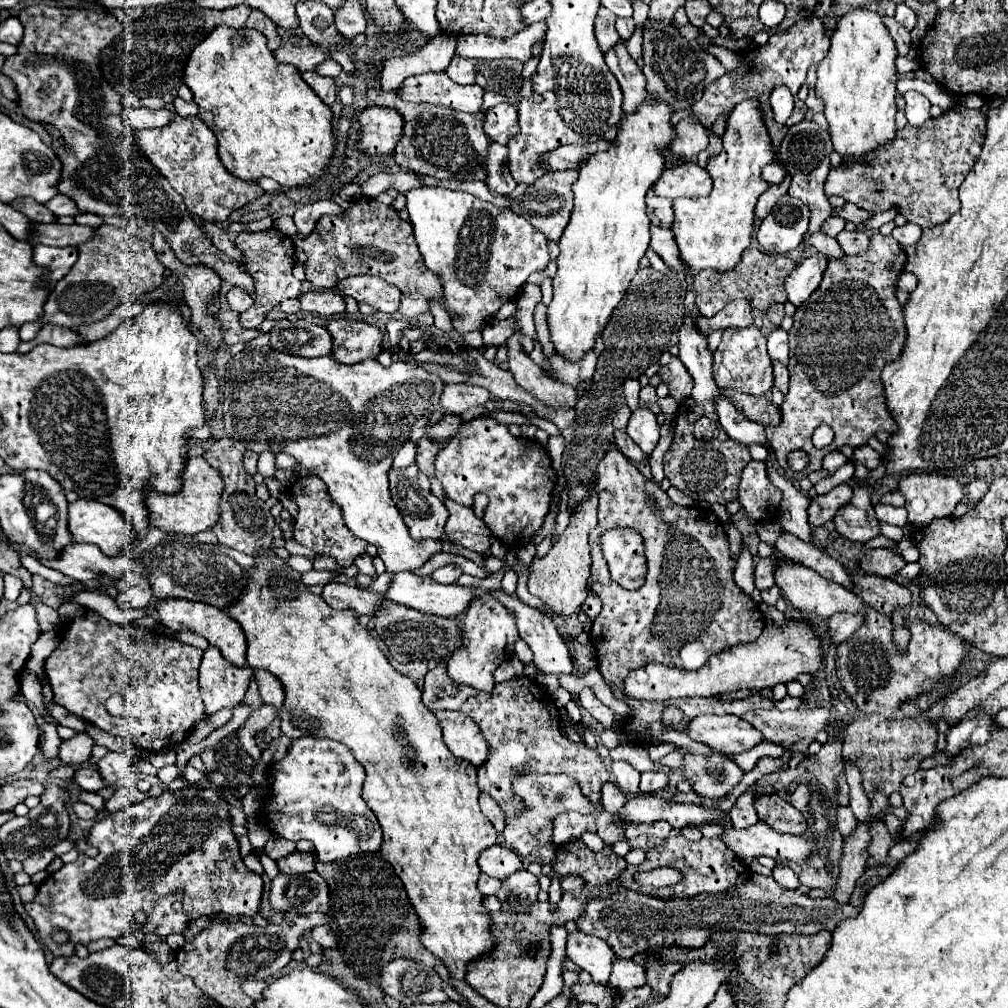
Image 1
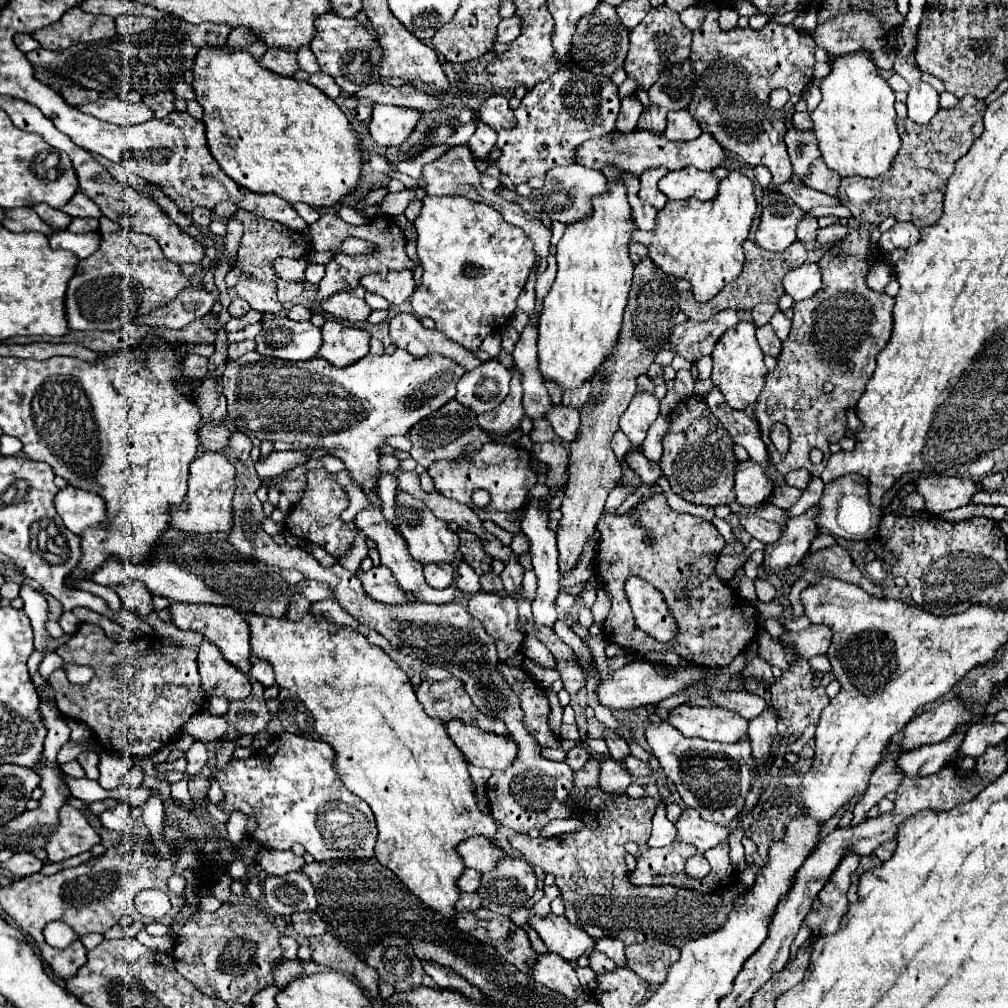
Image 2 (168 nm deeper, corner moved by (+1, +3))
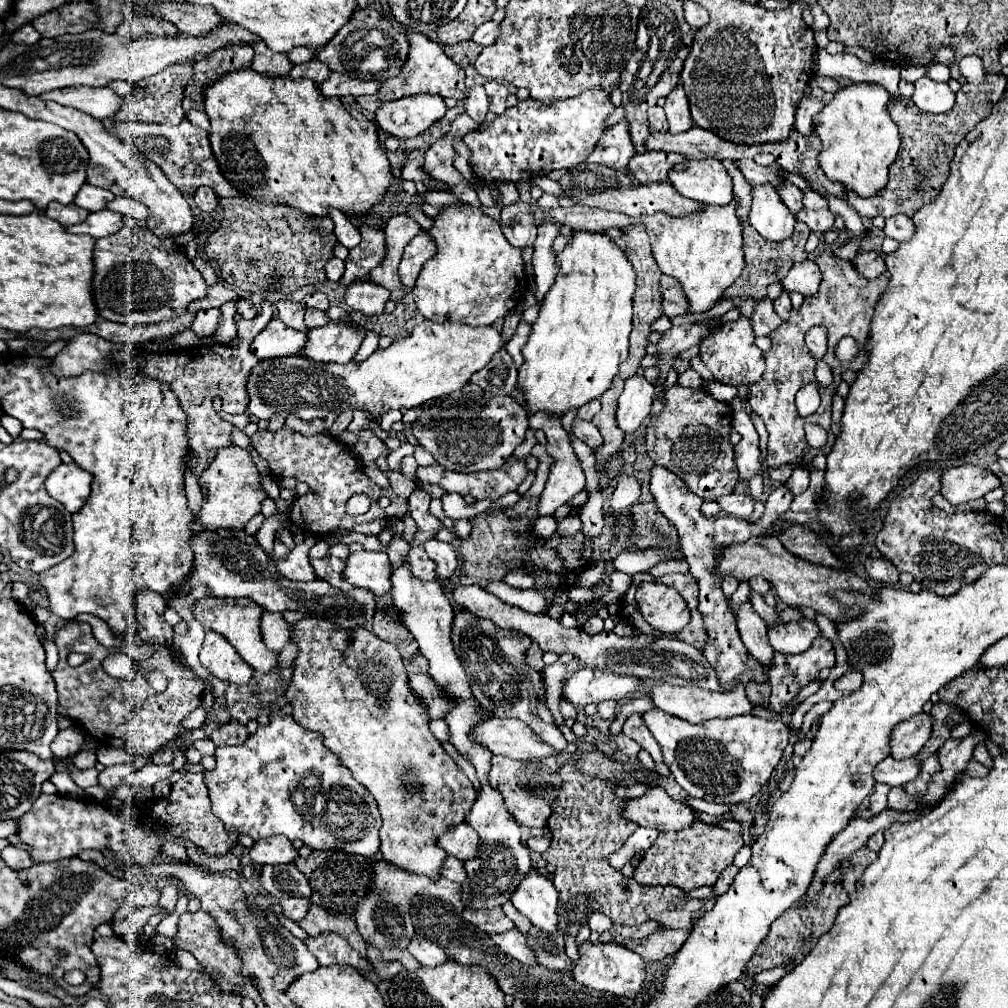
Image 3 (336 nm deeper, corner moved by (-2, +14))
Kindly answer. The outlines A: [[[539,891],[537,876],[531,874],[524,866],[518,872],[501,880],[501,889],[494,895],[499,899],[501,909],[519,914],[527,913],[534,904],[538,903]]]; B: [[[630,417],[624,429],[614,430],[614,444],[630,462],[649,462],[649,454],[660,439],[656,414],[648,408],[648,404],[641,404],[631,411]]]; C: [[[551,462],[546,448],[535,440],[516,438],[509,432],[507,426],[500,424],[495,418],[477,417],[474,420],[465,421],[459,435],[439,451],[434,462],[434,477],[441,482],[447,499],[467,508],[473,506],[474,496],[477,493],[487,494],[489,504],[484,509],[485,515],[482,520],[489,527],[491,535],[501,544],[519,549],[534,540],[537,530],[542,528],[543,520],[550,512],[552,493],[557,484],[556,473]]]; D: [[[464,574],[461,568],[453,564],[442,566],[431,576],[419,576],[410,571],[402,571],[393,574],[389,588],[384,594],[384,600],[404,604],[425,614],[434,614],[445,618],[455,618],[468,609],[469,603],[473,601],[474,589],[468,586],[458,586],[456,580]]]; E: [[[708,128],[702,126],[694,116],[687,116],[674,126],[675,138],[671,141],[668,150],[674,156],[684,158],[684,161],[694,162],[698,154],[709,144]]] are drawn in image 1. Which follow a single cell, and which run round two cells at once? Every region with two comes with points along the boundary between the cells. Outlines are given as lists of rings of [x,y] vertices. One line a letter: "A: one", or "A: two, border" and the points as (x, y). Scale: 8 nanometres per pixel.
A: one
B: two, border (625, 428), (628, 437), (648, 455)
C: one
D: two, border (429, 577), (438, 583), (454, 583)
E: one

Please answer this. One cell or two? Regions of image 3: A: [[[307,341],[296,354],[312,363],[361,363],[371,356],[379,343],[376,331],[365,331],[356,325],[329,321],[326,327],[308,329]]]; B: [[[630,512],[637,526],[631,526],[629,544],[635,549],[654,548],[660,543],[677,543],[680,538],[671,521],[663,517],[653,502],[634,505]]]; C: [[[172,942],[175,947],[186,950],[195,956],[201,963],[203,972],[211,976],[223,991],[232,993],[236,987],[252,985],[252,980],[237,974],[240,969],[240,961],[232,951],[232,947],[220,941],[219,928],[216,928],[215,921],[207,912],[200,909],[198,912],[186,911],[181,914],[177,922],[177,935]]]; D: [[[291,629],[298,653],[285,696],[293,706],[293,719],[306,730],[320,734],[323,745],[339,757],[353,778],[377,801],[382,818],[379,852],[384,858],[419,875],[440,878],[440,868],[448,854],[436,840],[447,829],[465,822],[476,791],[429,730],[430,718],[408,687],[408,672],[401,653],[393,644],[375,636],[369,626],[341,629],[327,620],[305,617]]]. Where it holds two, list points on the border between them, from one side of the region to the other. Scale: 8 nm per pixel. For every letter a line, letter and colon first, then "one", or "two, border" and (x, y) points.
A: two, border (365, 331), (359, 346), (352, 360)
B: one
C: one
D: one

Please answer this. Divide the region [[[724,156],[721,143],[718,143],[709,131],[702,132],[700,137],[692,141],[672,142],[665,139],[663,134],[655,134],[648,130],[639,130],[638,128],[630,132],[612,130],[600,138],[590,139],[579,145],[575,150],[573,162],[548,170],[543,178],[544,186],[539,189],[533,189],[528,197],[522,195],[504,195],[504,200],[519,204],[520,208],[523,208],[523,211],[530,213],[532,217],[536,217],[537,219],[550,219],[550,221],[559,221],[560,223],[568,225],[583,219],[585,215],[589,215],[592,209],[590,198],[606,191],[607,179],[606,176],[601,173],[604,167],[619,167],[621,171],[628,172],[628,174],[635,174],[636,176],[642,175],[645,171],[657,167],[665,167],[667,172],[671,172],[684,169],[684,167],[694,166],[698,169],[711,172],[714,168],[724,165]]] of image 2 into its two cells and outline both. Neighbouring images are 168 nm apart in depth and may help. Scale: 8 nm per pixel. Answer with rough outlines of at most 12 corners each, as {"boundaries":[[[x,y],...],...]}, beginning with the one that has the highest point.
{"boundaries":[[[637,128],[576,148],[573,163],[639,176],[724,165],[709,131],[672,142]],[[548,170],[528,197],[504,195],[537,219],[568,225],[604,193],[601,170]]]}

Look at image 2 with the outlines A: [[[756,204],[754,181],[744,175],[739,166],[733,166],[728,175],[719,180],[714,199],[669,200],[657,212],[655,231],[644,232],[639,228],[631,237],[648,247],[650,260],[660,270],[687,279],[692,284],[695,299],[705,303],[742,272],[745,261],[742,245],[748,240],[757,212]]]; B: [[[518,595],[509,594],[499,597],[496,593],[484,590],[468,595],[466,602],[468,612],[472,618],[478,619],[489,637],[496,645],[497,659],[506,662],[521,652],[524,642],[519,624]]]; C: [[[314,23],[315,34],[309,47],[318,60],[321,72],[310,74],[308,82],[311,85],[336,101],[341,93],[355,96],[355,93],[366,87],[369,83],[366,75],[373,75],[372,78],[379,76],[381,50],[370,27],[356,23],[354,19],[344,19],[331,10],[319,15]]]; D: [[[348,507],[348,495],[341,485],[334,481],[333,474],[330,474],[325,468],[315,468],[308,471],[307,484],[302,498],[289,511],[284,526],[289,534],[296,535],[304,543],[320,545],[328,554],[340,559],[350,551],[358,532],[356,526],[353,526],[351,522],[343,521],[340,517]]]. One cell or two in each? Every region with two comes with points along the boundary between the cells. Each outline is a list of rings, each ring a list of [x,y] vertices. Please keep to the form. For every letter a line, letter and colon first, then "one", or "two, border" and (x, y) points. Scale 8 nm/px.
A: one
B: one
C: two, border (321, 72), (328, 74), (342, 92)
D: one

